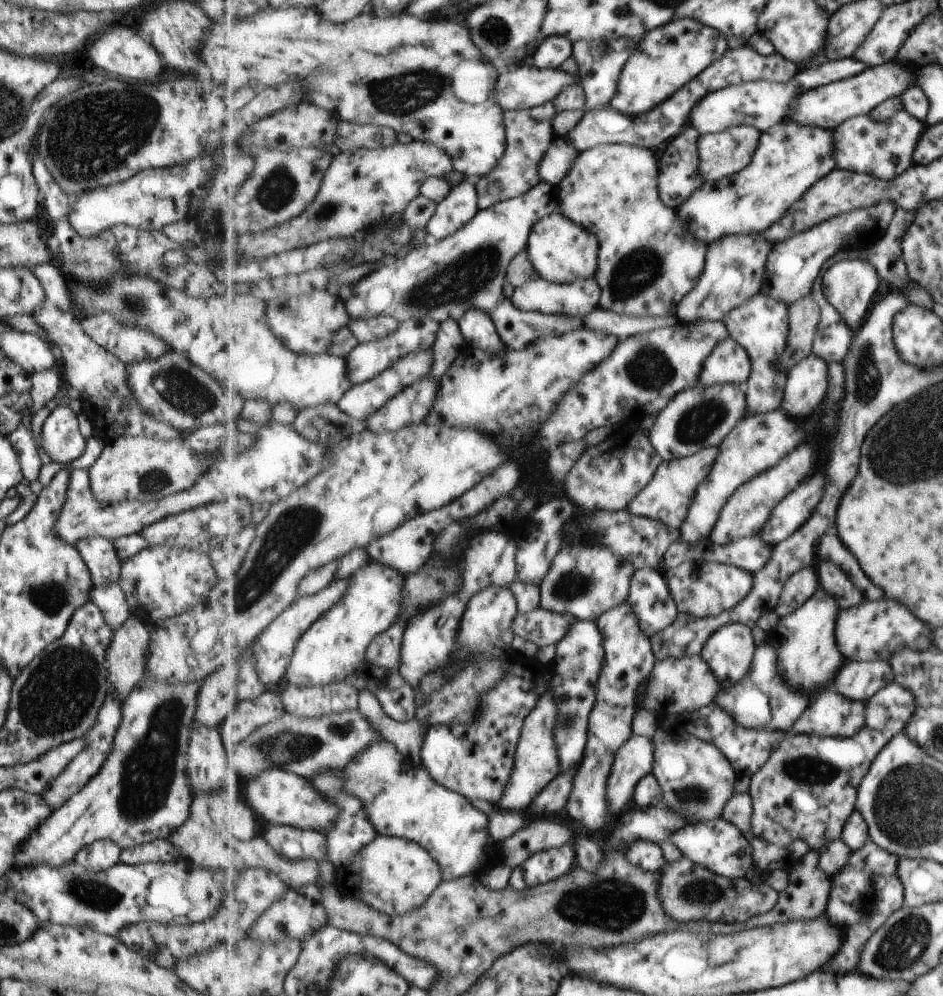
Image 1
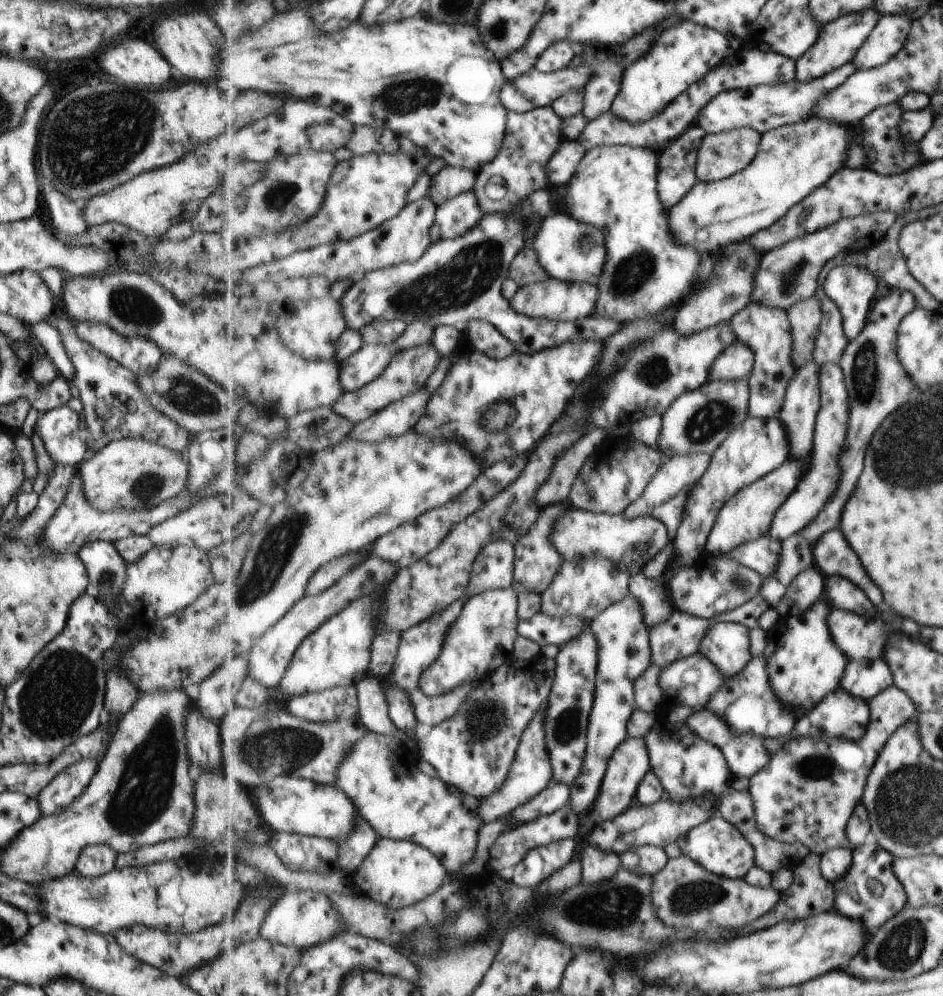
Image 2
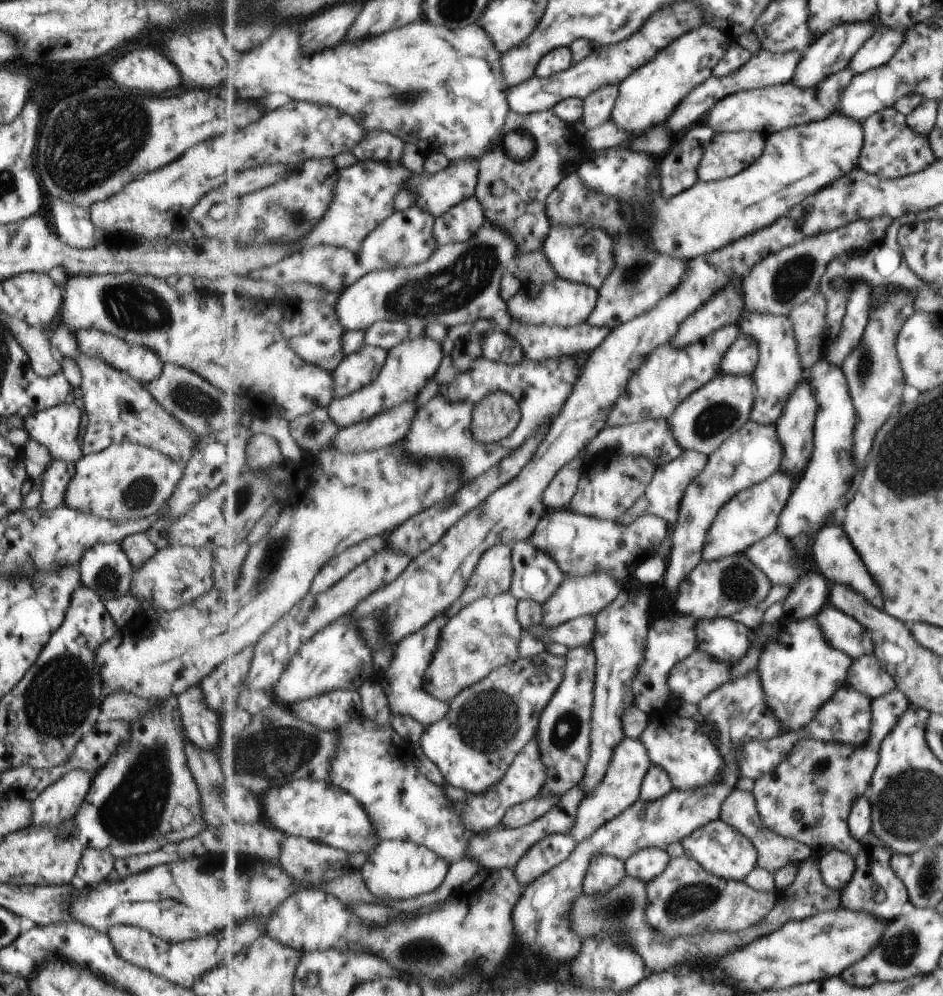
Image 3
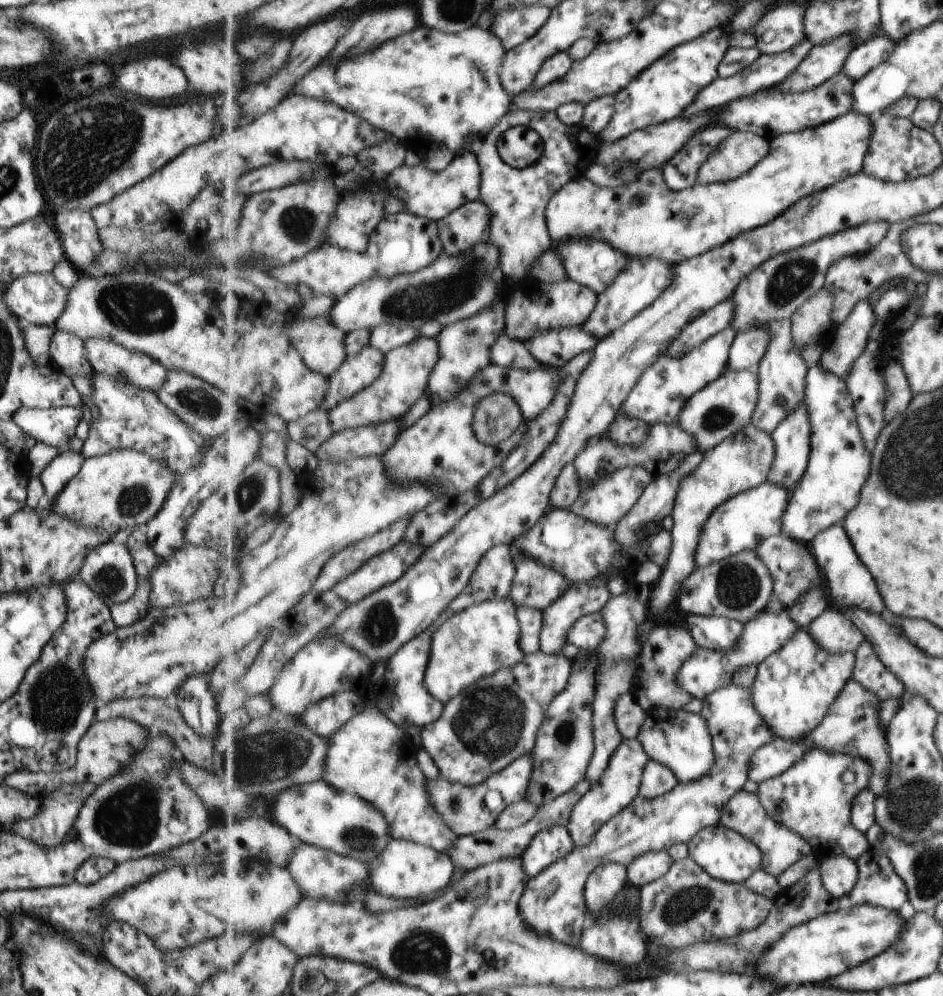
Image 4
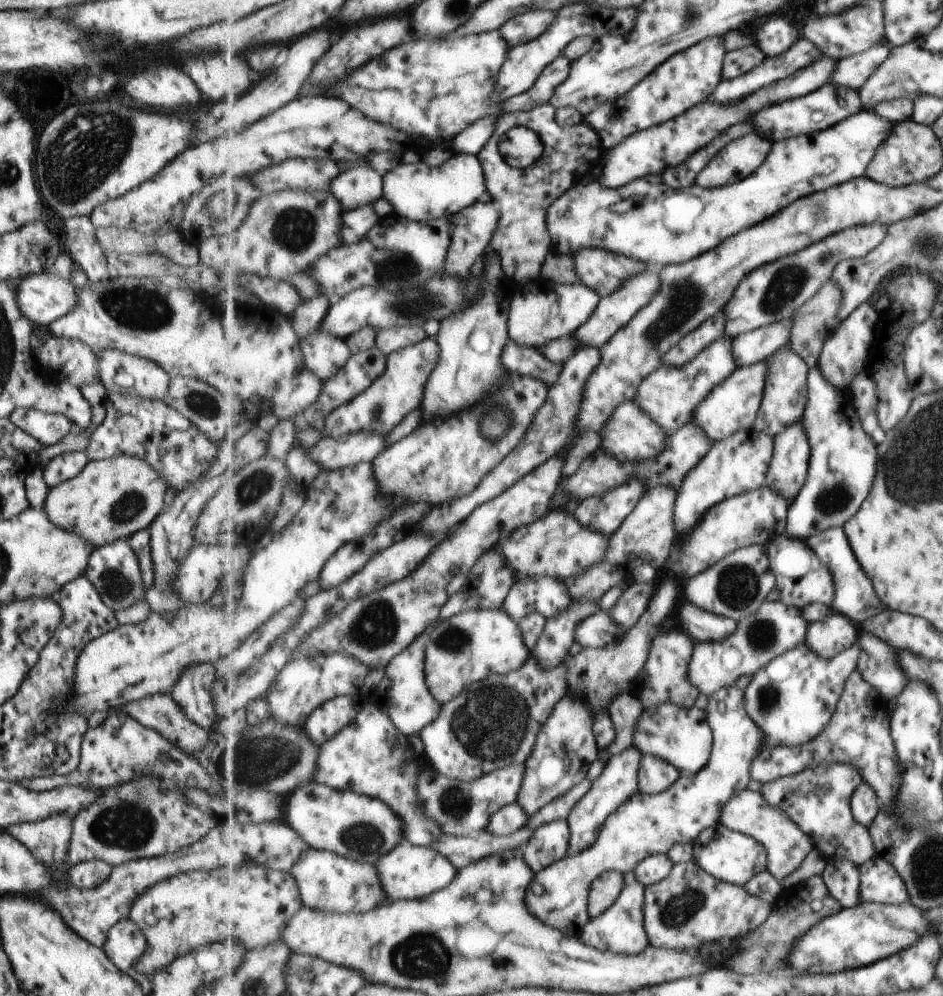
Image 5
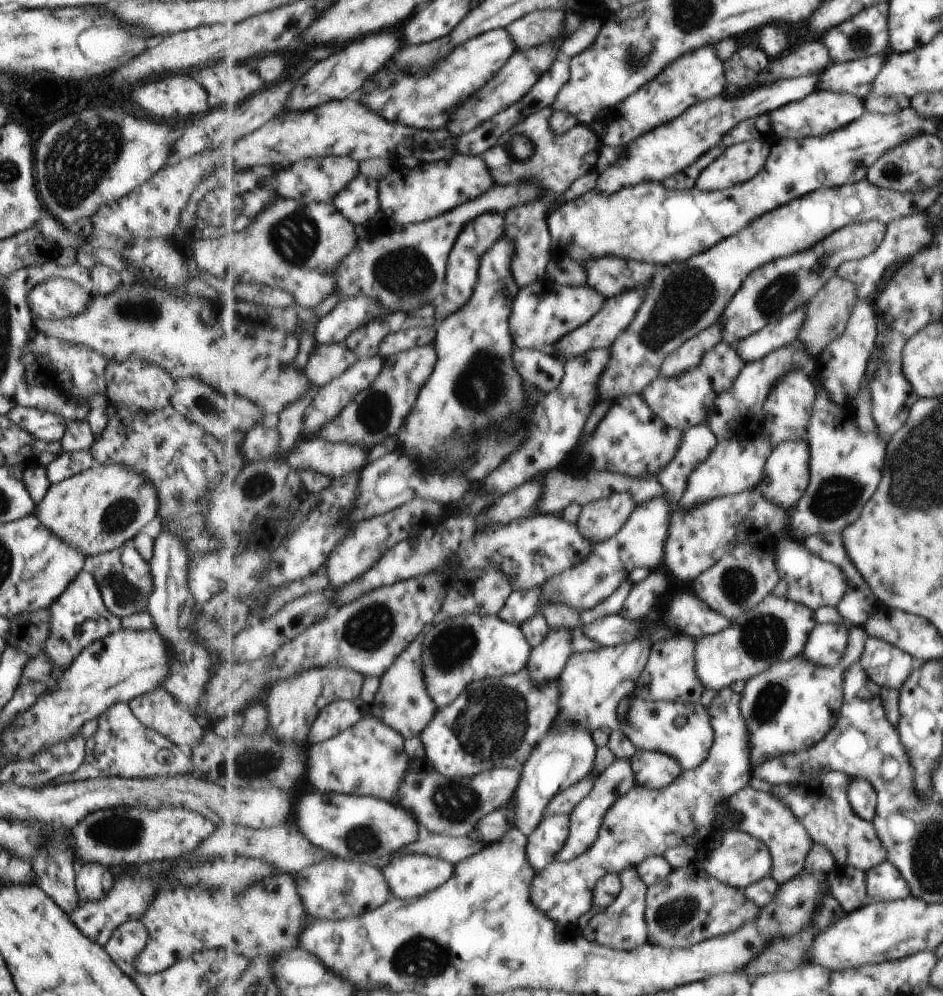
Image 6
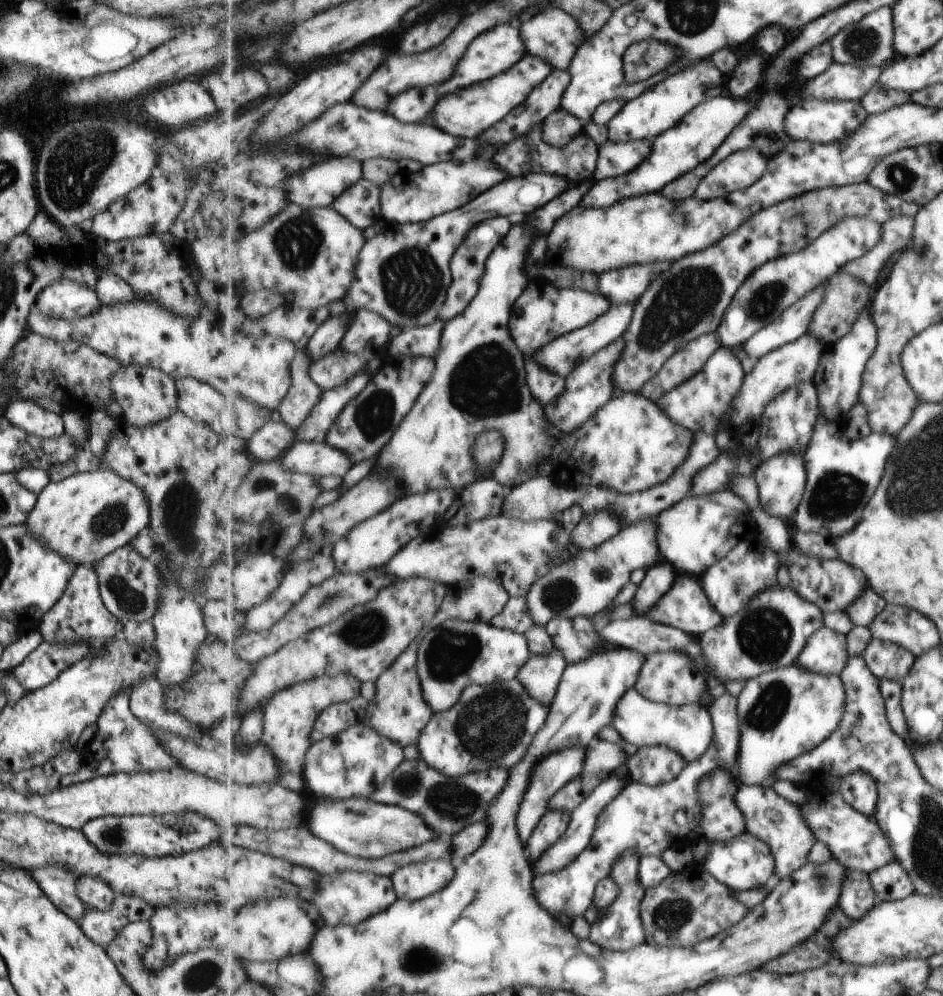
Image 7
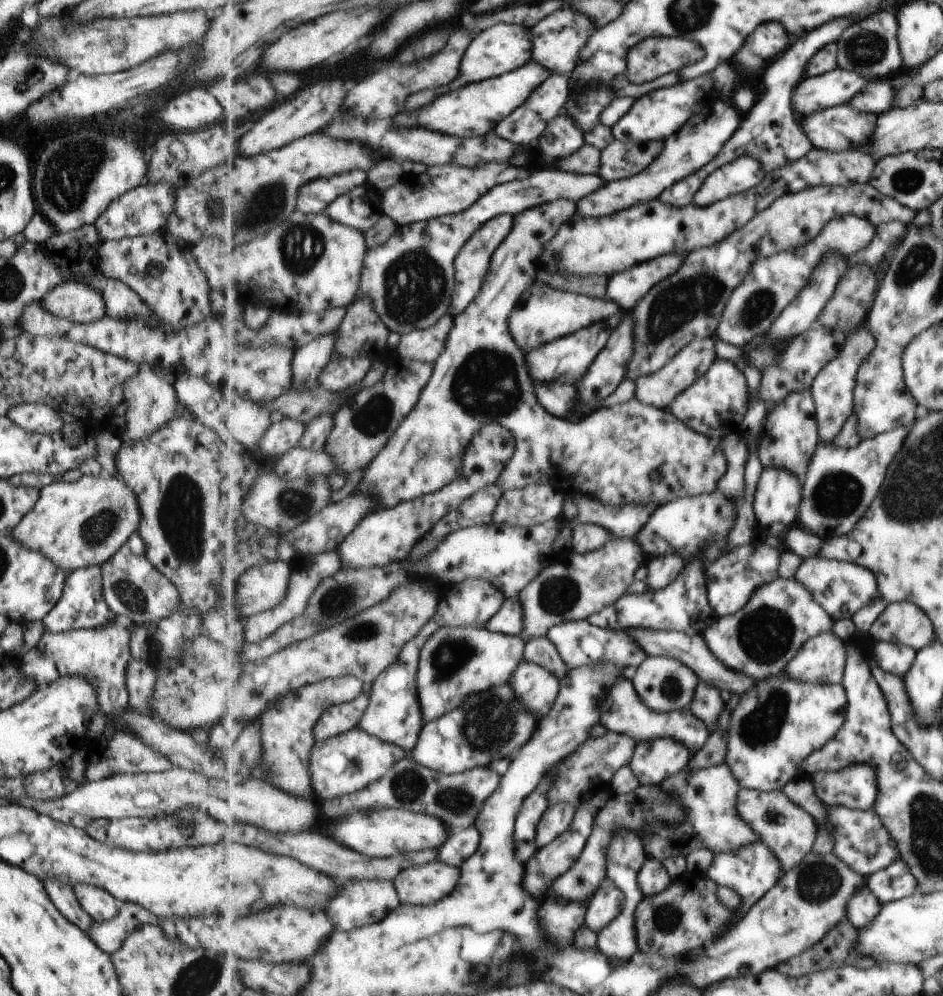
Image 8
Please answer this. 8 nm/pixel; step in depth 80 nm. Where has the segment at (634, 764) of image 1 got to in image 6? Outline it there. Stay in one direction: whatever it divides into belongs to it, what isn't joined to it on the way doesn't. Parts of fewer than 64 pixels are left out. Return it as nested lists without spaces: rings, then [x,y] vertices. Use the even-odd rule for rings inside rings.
[[[617,759],[612,767],[599,775],[593,790],[579,803],[570,814],[570,833],[567,843],[558,852],[555,861],[571,862],[587,852],[598,839],[605,815],[623,795],[627,795],[636,784],[636,776],[629,759]]]

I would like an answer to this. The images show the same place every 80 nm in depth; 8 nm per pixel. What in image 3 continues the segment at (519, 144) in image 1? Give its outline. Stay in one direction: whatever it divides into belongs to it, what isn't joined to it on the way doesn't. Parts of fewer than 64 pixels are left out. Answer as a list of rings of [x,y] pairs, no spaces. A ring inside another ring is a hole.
[[[553,109],[529,115],[517,114],[510,110],[504,133],[515,130],[535,136],[537,152],[533,154],[533,159],[519,163],[510,160],[502,149],[493,148],[485,157],[477,160],[480,170],[475,197],[484,206],[486,221],[499,225],[515,240],[519,255],[543,249],[545,238],[549,236],[551,230],[546,210],[547,200],[553,190],[566,178],[568,164],[573,165],[573,158],[584,155],[574,127],[559,118]]]

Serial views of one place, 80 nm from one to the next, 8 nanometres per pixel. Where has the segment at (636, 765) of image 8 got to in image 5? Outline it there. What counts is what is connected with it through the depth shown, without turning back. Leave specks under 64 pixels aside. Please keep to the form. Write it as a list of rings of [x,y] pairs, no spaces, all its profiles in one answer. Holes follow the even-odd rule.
[[[644,754],[640,770],[640,793],[661,794],[673,787],[681,776],[681,772],[667,760],[661,760],[653,754]]]

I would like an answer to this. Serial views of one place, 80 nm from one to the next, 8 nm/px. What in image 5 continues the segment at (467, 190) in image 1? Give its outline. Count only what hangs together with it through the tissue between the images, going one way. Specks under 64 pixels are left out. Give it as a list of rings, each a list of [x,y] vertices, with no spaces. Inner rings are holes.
[[[484,199],[468,208],[463,208],[449,220],[452,220],[452,245],[448,251],[448,259],[445,264],[445,272],[451,276],[459,276],[461,280],[467,280],[471,272],[489,250],[489,244],[493,241],[493,236],[499,228],[499,210],[495,204]]]

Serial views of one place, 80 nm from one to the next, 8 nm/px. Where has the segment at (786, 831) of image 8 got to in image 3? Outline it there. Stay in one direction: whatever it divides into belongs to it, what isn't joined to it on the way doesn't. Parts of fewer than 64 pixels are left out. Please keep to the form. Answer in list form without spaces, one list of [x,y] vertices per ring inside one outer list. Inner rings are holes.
[[[736,790],[729,796],[728,800],[725,800],[723,808],[721,808],[721,819],[726,823],[740,831],[745,837],[755,844],[757,852],[760,853],[758,867],[767,870],[768,872],[776,874],[777,871],[781,870],[789,864],[804,863],[810,857],[814,856],[812,849],[793,838],[783,838],[781,834],[777,832],[771,832],[765,822],[761,820],[761,814],[757,810],[756,798],[751,792],[743,792],[743,790]]]

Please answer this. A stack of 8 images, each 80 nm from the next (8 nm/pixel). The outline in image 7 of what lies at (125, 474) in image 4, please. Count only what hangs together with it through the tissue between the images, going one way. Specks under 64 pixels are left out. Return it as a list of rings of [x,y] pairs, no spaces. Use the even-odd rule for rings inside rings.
[[[108,468],[70,475],[60,482],[49,482],[25,520],[37,540],[74,566],[96,564],[103,556],[128,545],[149,524],[149,504],[141,488]]]

